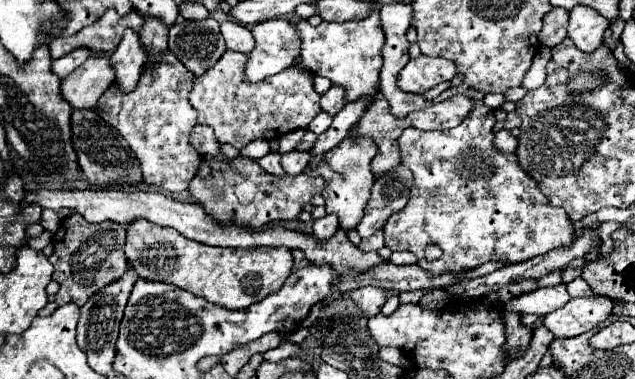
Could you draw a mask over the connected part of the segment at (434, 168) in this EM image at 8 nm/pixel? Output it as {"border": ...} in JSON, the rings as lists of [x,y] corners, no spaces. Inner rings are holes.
{"border":[[[469,89],[467,95],[473,100],[474,109],[457,127],[432,132],[406,128],[398,138],[402,164],[410,168],[414,186],[408,204],[386,222],[384,238],[394,252],[414,252],[418,266],[430,274],[476,268],[490,260],[524,262],[572,244],[576,238],[566,212],[562,208],[548,208],[546,196],[520,168],[516,156],[498,154],[494,148],[492,128],[496,118],[494,110],[482,104],[484,94]],[[472,120],[476,120],[476,130]],[[432,242],[442,248],[444,256],[428,262],[424,248]]]}

